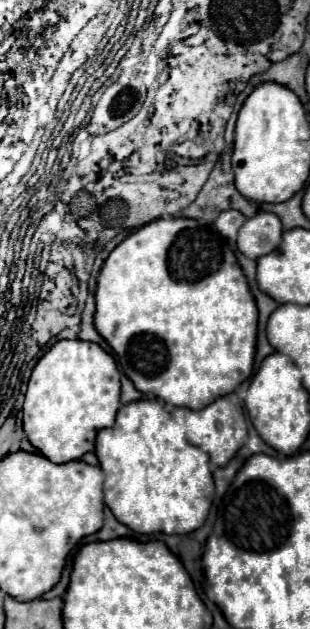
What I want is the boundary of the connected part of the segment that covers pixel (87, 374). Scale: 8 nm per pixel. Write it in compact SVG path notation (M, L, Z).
M80 339L56 341L32 369L28 391L22 408L23 429L28 441L52 463L66 463L80 459L84 453L94 451L94 439L100 429L112 427L120 407L120 373L116 361L98 343Z

